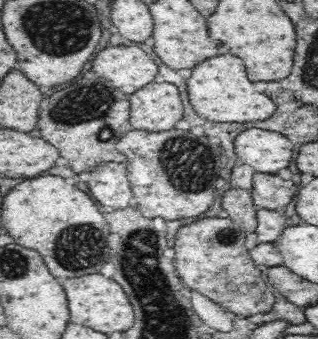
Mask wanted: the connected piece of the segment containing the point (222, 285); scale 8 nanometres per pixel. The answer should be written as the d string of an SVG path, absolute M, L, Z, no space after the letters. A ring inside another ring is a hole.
M212 216L190 226L182 226L176 234L174 250L176 270L188 288L198 290L216 304L228 308L230 312L250 317L250 314L268 312L274 304L274 298L266 288L260 270L250 260L244 240L244 232L240 232L234 222L230 222L228 218Z

